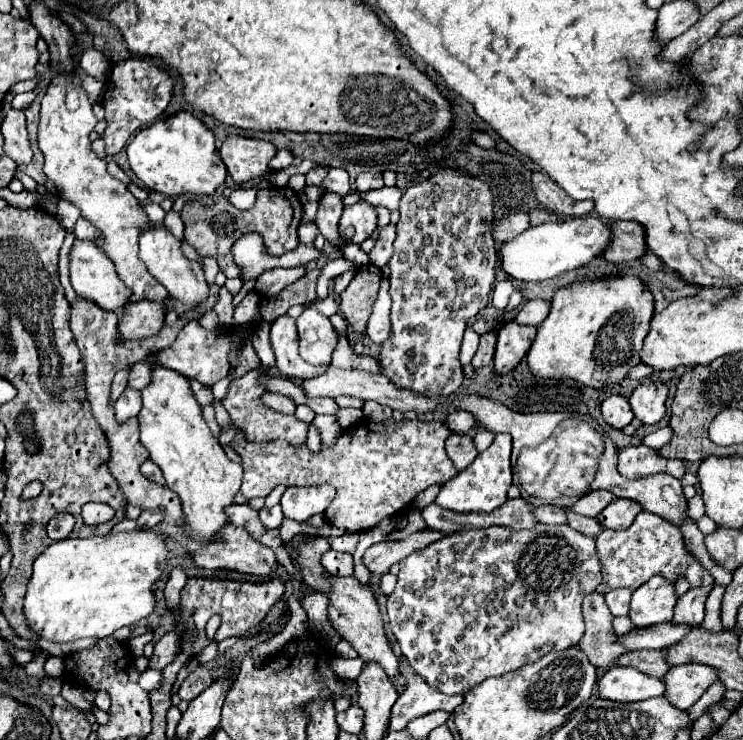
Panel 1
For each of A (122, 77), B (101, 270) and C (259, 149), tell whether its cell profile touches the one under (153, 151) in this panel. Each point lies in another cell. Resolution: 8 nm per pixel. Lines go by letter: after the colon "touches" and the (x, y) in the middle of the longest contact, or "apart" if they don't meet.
A: touches (139, 130)
B: apart
C: touches (223, 162)

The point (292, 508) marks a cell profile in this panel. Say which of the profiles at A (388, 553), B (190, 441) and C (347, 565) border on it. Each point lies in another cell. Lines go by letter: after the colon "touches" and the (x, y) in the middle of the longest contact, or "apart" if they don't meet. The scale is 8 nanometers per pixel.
A: apart
B: apart
C: apart

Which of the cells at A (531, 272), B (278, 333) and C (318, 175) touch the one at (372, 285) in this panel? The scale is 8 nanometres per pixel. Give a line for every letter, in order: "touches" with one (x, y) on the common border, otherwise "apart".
A: apart
B: apart
C: apart

